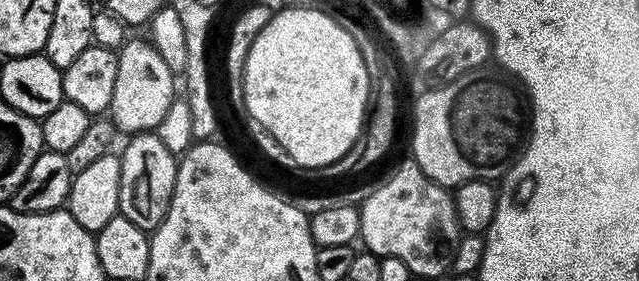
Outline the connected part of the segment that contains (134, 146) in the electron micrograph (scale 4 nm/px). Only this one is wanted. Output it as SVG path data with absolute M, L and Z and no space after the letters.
M160 132L134 133L128 138L125 150L120 150L119 167L119 213L131 219L135 227L152 231L163 223L167 207L171 207L171 195L177 182L178 154L165 146Z

